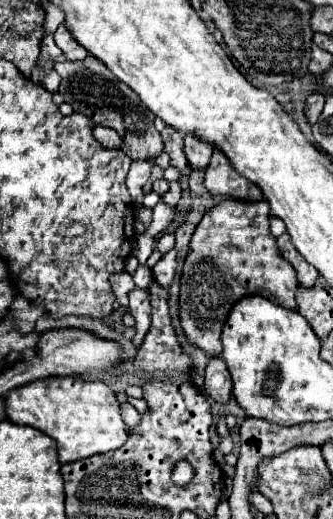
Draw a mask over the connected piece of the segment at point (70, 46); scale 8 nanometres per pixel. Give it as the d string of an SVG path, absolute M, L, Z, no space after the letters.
M61 24L59 28L57 28L57 32L55 32L55 42L57 42L57 46L63 50L63 54L65 54L65 58L67 60L83 60L89 52L71 36L71 32Z

